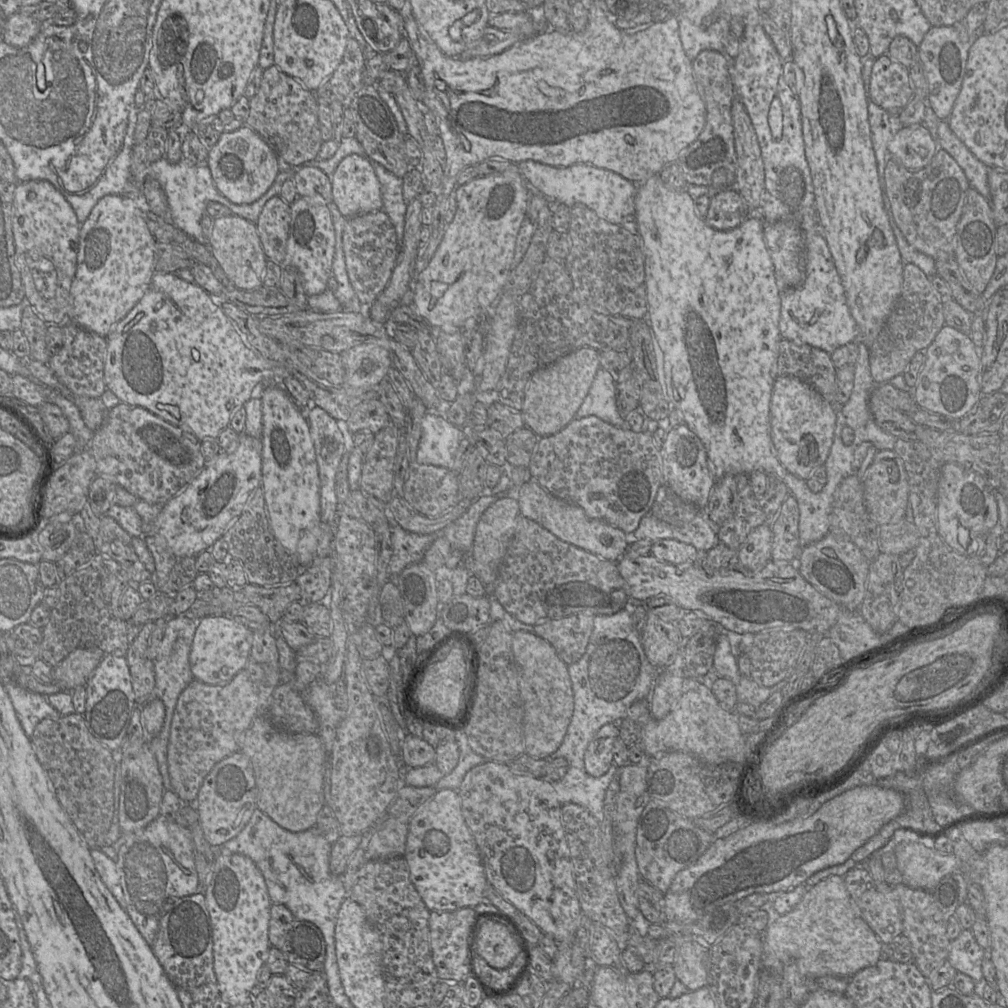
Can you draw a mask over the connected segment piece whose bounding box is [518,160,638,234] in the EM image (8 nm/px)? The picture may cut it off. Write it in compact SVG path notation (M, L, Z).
M533 160L518 163L518 168L529 188L539 191L549 201L570 208L575 204L583 204L593 210L599 218L638 234L635 208L638 185L616 172L589 164L554 167Z

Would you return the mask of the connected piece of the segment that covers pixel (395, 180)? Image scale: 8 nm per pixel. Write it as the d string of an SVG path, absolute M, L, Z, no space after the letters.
M371 161L381 185L382 210L390 218L397 236L399 248L404 235L407 204L403 198L403 180L389 172L381 164Z

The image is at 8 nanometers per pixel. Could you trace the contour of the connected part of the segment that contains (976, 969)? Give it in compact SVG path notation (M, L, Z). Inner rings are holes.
M963 929L949 945L948 961L952 967L971 977L975 983L986 983L982 974L982 961L988 953L976 942L971 929Z

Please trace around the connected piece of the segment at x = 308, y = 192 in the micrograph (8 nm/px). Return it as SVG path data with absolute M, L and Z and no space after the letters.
M305 164L295 168L292 179L298 196L310 204L329 205L332 202L331 179L322 170Z

